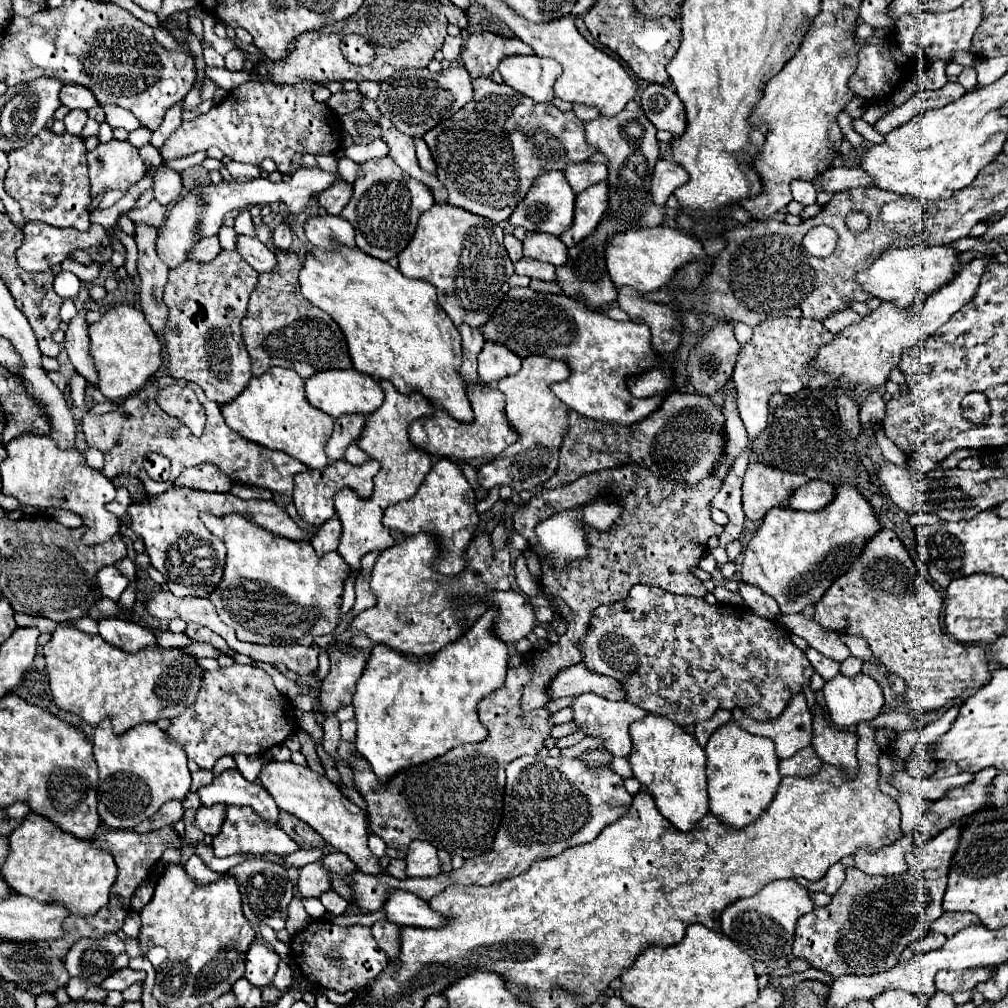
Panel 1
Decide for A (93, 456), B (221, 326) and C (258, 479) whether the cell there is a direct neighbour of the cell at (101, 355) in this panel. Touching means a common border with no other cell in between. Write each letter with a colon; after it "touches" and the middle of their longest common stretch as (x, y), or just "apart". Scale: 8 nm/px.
A: apart
B: touches (163, 348)
C: touches (133, 393)

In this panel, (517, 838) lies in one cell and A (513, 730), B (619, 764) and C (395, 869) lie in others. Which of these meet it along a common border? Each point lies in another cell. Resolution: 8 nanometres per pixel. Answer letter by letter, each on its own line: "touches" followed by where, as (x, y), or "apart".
A: touches (502, 803)
B: touches (615, 773)
C: touches (395, 876)

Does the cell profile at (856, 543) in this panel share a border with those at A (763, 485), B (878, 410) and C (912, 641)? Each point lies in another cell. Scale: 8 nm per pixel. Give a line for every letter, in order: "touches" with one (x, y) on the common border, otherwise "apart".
A: touches (772, 508)
B: apart
C: touches (849, 567)

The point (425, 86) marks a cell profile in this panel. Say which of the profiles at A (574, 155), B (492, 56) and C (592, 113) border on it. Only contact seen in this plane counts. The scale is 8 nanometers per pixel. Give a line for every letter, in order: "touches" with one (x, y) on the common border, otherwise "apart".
A: touches (458, 110)
B: touches (465, 70)
C: apart

